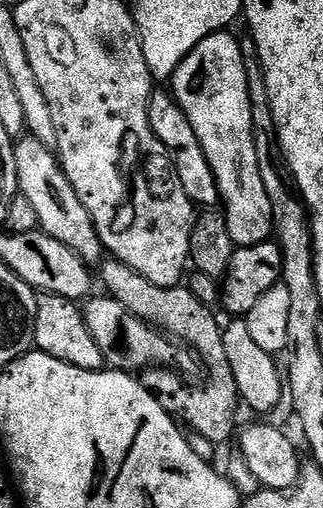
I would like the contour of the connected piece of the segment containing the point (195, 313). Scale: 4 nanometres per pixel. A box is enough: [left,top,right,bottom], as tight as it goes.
[99,260,239,447]

